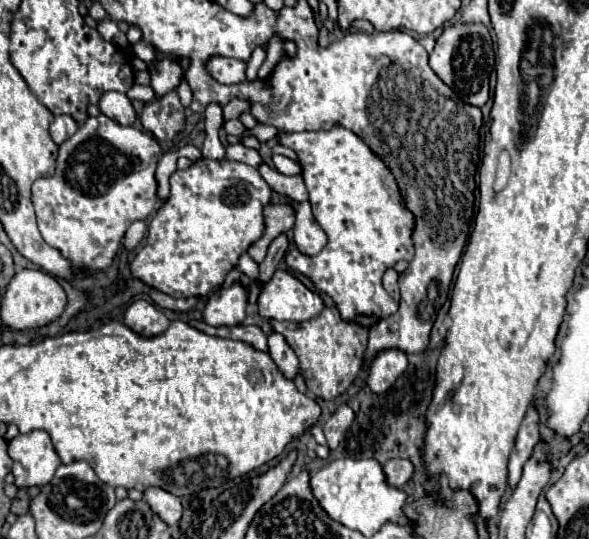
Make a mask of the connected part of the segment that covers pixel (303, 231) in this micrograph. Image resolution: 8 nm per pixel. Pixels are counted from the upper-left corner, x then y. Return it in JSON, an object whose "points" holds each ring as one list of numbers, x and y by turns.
{"points":[[302,202,296,208,296,222,294,222,294,244,296,248,306,256,316,256,328,242,324,230,318,226,318,222,312,216,310,204]]}

